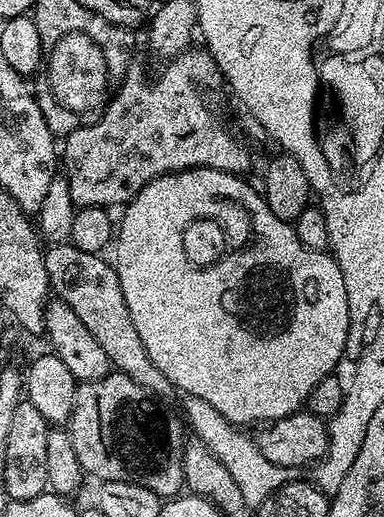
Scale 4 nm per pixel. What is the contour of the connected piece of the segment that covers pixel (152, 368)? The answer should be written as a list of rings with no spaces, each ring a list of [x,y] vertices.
[[[70,244],[48,245],[45,250],[45,272],[51,281],[54,297],[77,312],[81,324],[93,332],[97,344],[101,344],[105,356],[109,356],[112,367],[118,373],[129,376],[129,380],[141,384],[155,397],[170,399],[170,394],[174,395],[176,388],[169,376],[165,376],[165,372],[161,372],[153,360],[149,360],[149,352],[145,352],[145,344],[141,344],[141,336],[137,336],[137,328],[129,316],[129,308],[125,308],[125,296],[121,292],[114,265],[105,259],[98,254],[81,252],[81,248]]]

